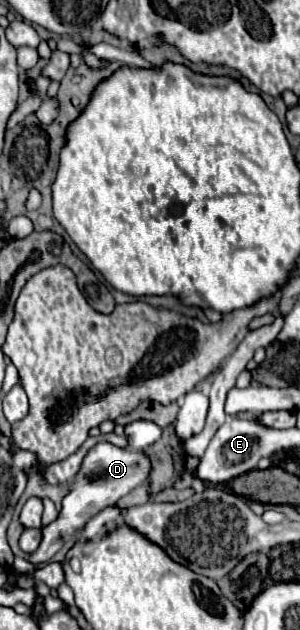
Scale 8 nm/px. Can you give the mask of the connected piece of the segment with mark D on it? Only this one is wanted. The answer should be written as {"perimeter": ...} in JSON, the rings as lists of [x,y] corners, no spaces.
{"perimeter":[[[97,442],[87,454],[85,460],[73,480],[69,480],[69,492],[63,496],[59,516],[41,528],[41,544],[37,552],[29,556],[33,564],[45,564],[51,560],[51,556],[69,542],[75,534],[79,534],[85,524],[103,508],[117,504],[123,496],[127,496],[131,490],[135,490],[139,484],[145,484],[149,480],[151,472],[151,460],[145,450],[133,450],[133,448],[119,448],[109,442]]]}

